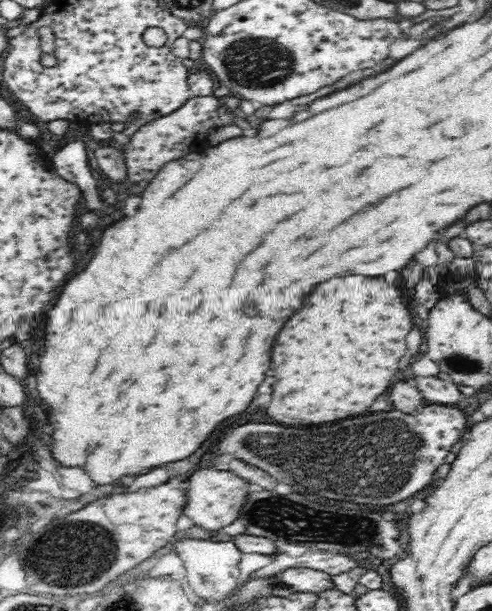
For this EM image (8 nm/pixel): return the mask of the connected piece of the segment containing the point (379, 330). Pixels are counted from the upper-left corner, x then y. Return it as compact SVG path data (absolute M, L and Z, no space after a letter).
M346 275L342 279L322 281L306 299L306 307L296 311L286 327L274 341L272 369L276 371L274 399L268 413L278 423L326 423L352 417L366 411L376 395L384 393L398 371L398 361L406 355L406 335L414 329L410 309L396 283L388 283L384 277L370 275Z

